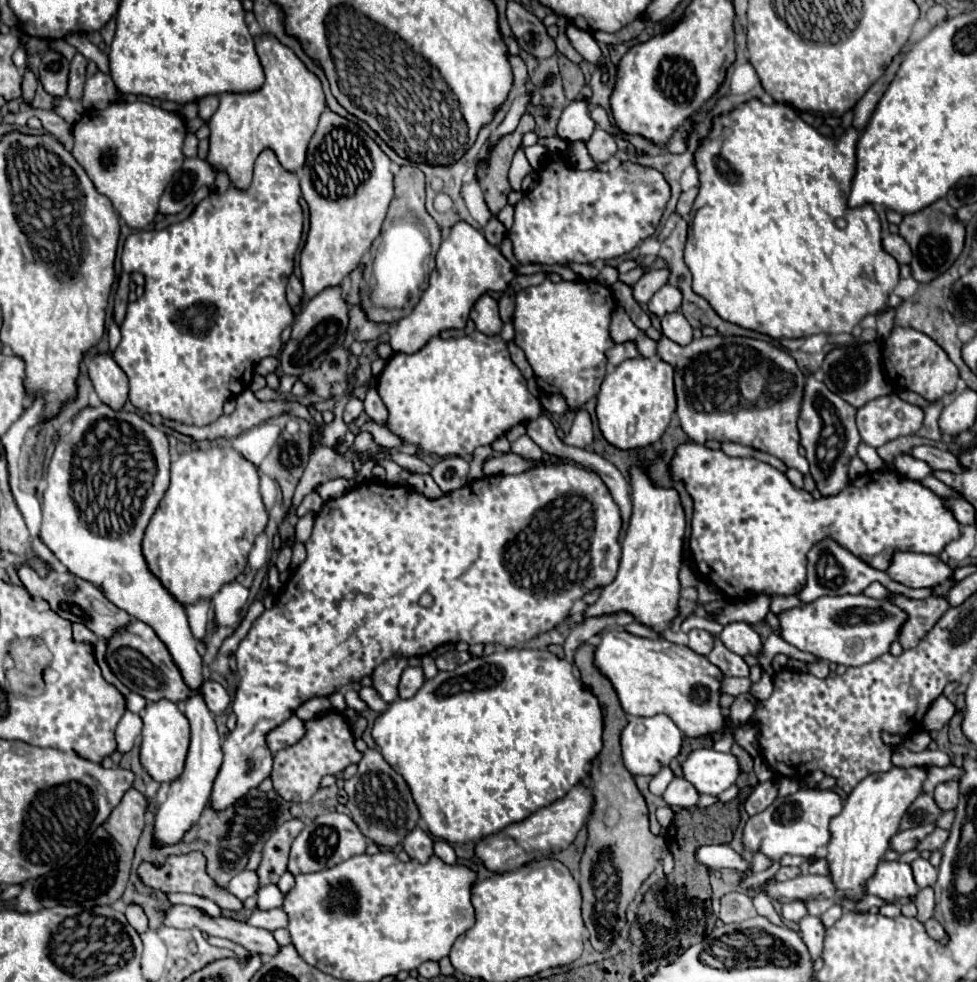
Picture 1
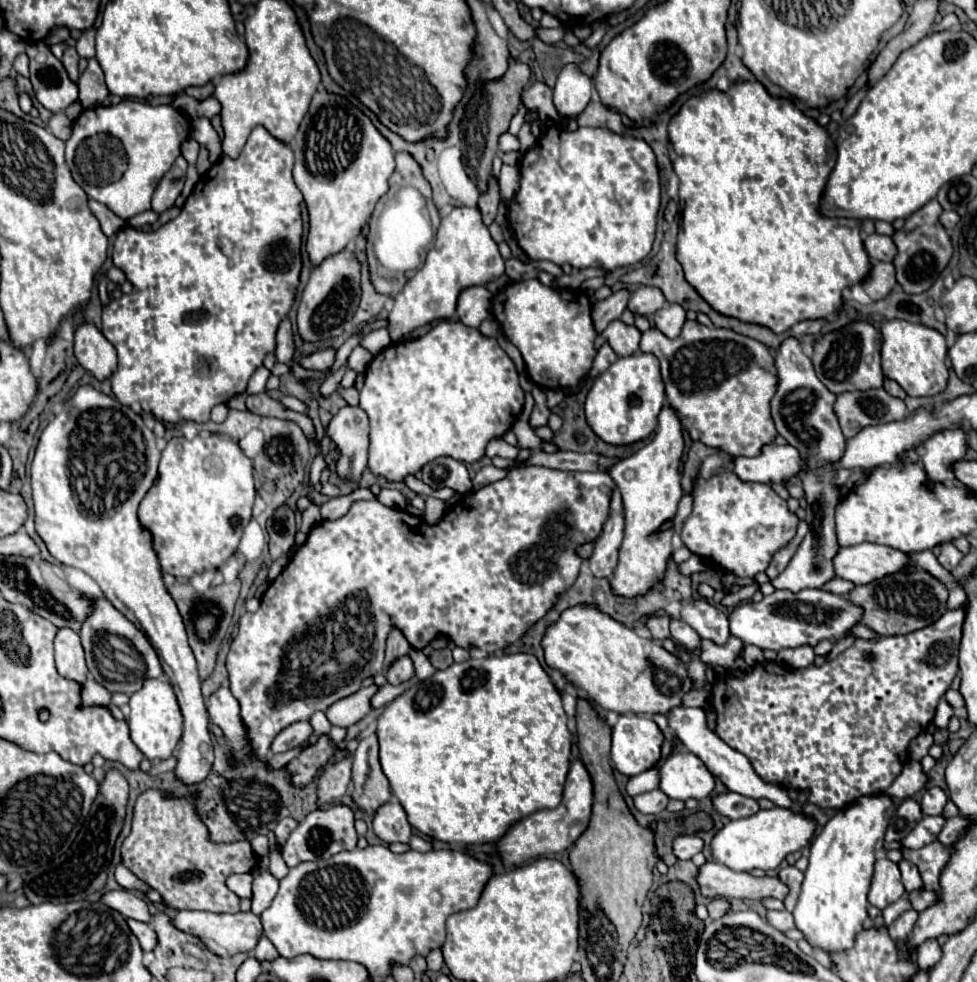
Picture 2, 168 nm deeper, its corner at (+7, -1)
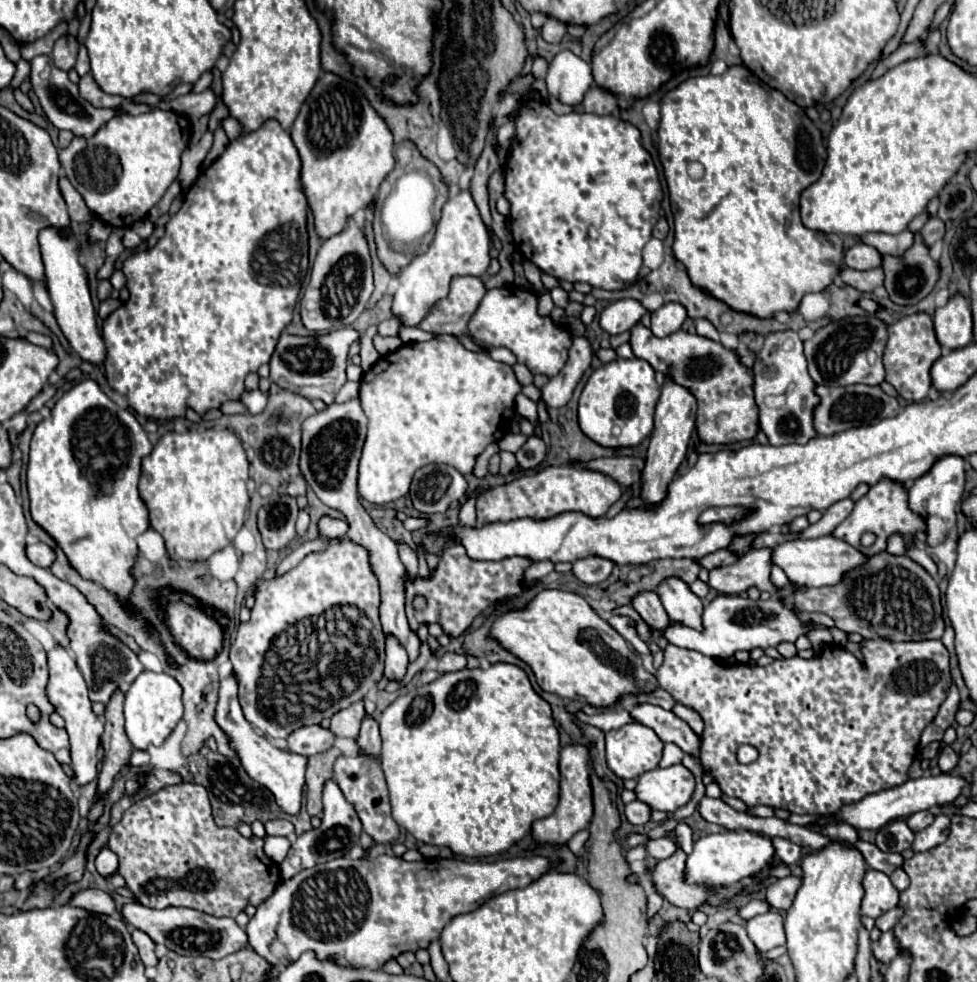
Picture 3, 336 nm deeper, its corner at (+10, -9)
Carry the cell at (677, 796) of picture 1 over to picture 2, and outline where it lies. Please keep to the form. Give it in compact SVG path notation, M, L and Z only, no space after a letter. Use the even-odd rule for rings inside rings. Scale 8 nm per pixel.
M656 789L648 791L648 793L640 793L634 797L634 807L646 815L656 815L656 813L664 811L666 805L668 805L668 797Z

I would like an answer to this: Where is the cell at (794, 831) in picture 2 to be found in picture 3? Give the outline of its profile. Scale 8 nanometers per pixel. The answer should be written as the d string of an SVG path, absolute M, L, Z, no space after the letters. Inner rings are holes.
M723 831L717 835L705 835L695 841L693 853L687 857L687 883L703 883L711 887L735 885L743 877L763 875L773 861L773 843L765 835L753 831Z

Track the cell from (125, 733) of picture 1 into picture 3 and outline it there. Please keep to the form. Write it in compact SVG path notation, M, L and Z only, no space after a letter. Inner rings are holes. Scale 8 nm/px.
M55 645L49 653L49 683L47 683L47 695L49 701L55 705L55 711L65 719L65 729L69 733L69 741L71 741L71 767L75 769L75 777L71 779L77 785L85 785L93 779L97 779L97 749L99 749L99 741L101 741L101 731L105 729L105 721L101 717L97 717L93 713L93 703L87 695L87 685L85 679L75 663L75 659L67 653L67 649L63 645Z

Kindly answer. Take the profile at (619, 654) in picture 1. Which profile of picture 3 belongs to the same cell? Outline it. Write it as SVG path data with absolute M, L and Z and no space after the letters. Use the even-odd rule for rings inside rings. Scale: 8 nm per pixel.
M557 589L541 591L525 609L499 617L493 623L491 637L533 669L543 691L563 699L609 709L625 695L659 689L655 673L643 667L641 655L575 593Z

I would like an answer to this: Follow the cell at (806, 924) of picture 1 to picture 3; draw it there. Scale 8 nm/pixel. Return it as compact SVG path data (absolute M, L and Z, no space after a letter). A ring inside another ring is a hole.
M771 909L765 915L757 915L757 917L749 919L745 929L761 953L767 953L769 949L773 949L777 945L785 945L783 917L775 909Z

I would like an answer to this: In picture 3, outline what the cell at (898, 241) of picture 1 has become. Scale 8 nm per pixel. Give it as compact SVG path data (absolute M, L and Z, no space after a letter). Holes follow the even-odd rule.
M857 243L845 253L845 263L851 269L875 269L881 267L881 253L865 243Z

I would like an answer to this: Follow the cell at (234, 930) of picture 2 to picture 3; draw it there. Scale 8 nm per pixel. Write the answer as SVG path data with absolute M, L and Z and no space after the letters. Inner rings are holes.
M129 903L121 911L127 923L145 931L155 943L163 943L167 949L179 955L189 955L189 957L203 955L209 959L223 959L231 953L237 953L241 947L247 947L245 931L233 919L227 917L217 919L201 911L177 909L177 907L167 907L159 911L159 909L149 909L141 903Z

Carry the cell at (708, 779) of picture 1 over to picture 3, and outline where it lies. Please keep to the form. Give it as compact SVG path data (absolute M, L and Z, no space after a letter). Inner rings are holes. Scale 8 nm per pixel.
M671 765L667 769L647 771L637 779L637 799L651 809L673 813L691 801L695 791L695 775L685 765Z

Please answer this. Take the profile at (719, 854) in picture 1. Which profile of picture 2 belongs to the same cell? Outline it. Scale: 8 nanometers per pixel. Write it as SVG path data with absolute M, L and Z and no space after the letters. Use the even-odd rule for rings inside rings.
M678 835L672 843L672 851L678 859L692 859L692 855L702 851L702 847L704 847L704 841L692 835Z

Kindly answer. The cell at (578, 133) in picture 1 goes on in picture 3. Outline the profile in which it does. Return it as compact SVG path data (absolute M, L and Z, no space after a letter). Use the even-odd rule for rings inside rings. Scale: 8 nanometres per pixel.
M561 51L549 63L547 71L547 89L549 95L561 103L575 107L581 103L585 91L593 85L591 67L571 51Z

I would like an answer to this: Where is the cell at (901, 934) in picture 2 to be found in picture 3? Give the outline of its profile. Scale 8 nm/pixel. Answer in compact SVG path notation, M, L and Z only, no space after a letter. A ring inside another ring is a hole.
M893 931L881 933L879 941L873 943L873 955L881 963L889 963L897 955L897 939L893 939Z

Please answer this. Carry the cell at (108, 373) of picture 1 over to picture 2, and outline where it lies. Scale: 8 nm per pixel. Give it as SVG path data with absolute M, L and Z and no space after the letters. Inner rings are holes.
M82 323L76 327L74 355L78 363L100 381L108 379L116 369L116 349L94 323Z

